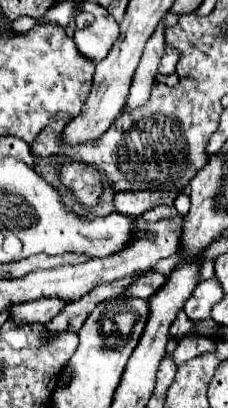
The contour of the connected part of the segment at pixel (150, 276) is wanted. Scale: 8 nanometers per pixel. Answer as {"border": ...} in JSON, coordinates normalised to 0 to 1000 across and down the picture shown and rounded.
{"border":[[[645,667],[627,676],[610,676],[583,696],[566,696],[539,716],[539,725],[566,725],[566,730],[654,730],[697,701],[715,701],[724,691],[724,672],[697,672],[697,667]]]}

